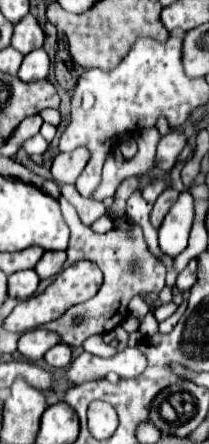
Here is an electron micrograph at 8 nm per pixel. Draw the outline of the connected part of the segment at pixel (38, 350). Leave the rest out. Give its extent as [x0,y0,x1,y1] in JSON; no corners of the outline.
[18,329,60,361]

